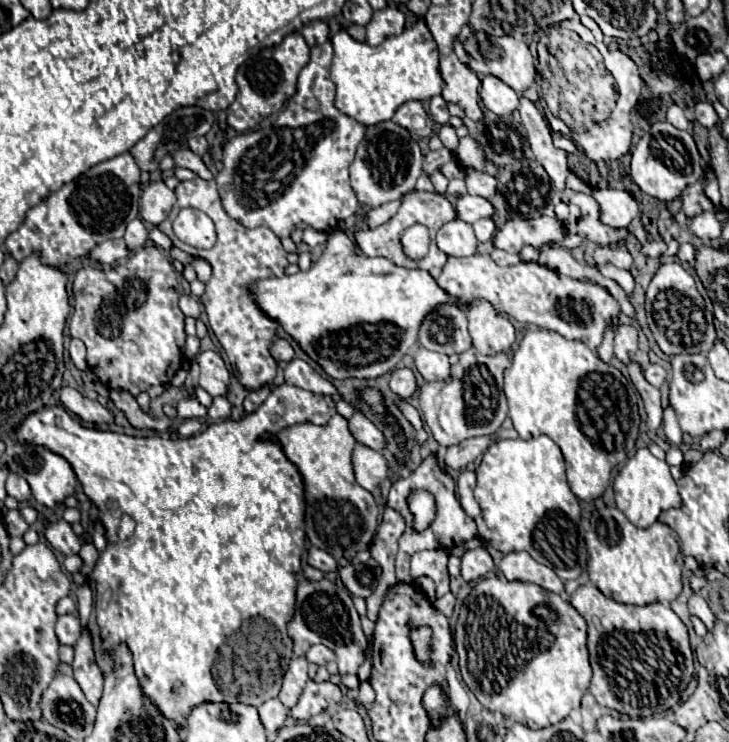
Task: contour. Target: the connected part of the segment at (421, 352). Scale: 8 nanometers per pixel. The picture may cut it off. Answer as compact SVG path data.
M417 346L413 352L415 366L425 380L445 380L449 378L449 358L439 352L431 352L423 346Z

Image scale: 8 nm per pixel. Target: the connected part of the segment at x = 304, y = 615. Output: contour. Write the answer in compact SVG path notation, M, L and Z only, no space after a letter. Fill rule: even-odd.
M301 578L297 584L295 612L291 622L287 624L287 632L293 640L293 658L305 656L309 646L313 644L323 644L335 652L341 674L357 674L359 664L365 660L367 638L361 630L359 614L353 606L351 594L343 586L339 586L339 582L327 578L319 582Z

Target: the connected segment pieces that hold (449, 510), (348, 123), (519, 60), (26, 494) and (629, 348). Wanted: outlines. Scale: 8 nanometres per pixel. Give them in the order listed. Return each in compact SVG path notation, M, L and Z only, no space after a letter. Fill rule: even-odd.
M435 456L425 458L409 478L397 480L391 486L391 492L389 492L389 498L387 498L387 506L391 506L397 512L401 512L405 522L407 522L407 528L405 528L405 534L401 536L401 540L399 540L399 552L397 552L397 580L399 582L412 583L410 559L415 552L419 552L419 550L437 550L437 548L439 550L451 550L453 546L463 546L463 544L467 544L469 540L473 540L477 536L477 526L475 526L473 518L467 516L467 512L463 510L461 502L457 500L455 489L456 483L450 475L437 466ZM417 490L431 492L435 496L435 504L437 504L437 512L435 512L433 522L427 526L427 530L421 530L421 532L417 532L413 528L413 518L411 518L411 512L409 512L409 496L413 492L417 492Z
M331 40L311 48L311 60L299 74L295 96L279 118L261 128L237 134L223 146L223 170L215 182L225 212L247 228L267 226L277 236L289 236L295 224L331 232L345 222L345 230L361 220L359 200L349 184L349 164L365 128L333 106L335 84L329 78Z
M473 32L465 42L463 42L465 52L469 54L469 68L477 74L491 74L499 80L503 80L505 84L509 84L517 94L523 94L533 82L535 82L535 66L533 66L533 58L531 52L527 48L525 42L515 40L513 36L489 36L485 32Z
M11 472L9 478L7 478L7 494L13 496L17 502L23 502L23 500L31 498L31 488L29 488L25 478L21 478L19 474Z
M621 324L615 334L615 356L627 364L633 360L633 354L637 352L637 330L633 326Z

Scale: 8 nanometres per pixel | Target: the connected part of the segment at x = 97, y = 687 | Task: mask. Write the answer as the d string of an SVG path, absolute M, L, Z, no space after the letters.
M83 632L81 638L77 640L77 644L75 644L75 660L73 660L71 666L73 666L75 680L81 686L83 694L97 708L99 698L103 696L103 676L101 676L101 672L99 672L99 668L95 664L89 632Z

